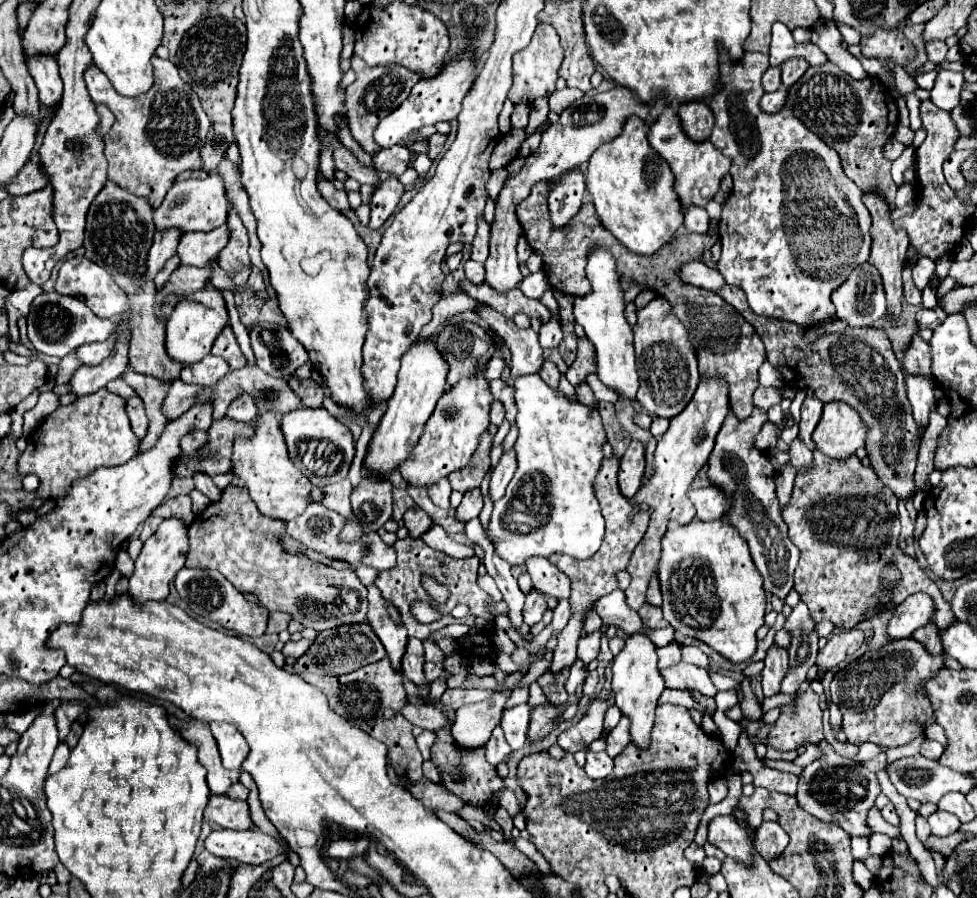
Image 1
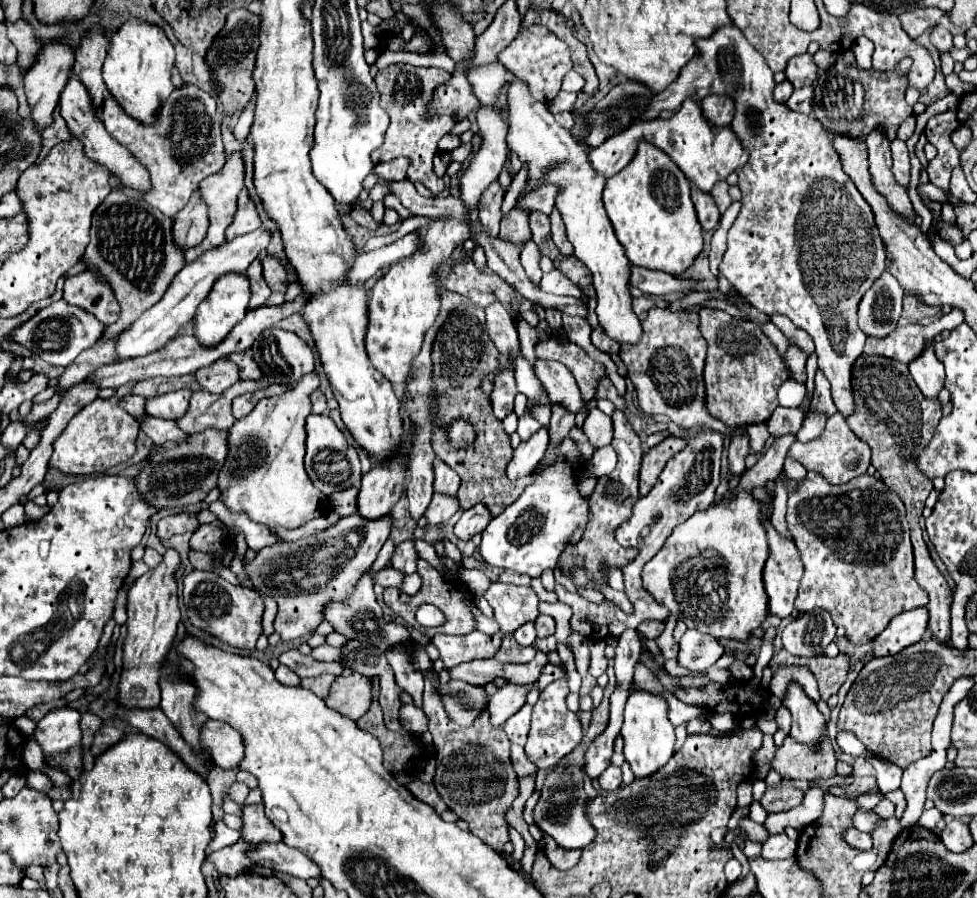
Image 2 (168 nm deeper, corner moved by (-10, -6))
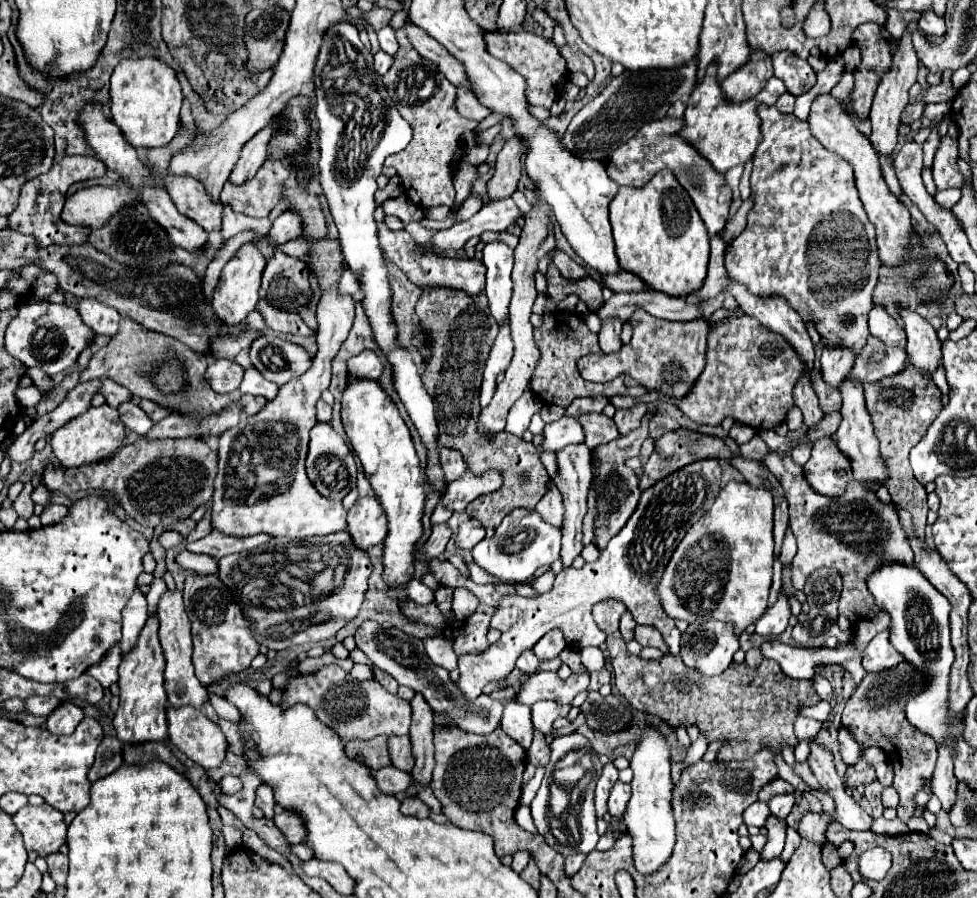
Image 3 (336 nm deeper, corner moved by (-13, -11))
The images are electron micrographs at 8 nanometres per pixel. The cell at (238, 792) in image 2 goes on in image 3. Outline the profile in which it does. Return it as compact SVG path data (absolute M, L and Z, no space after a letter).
M225 776L219 780L219 788L223 794L235 794L241 790L241 780L237 776Z

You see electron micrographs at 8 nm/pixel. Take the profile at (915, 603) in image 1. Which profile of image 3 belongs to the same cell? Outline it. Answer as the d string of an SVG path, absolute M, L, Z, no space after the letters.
M889 630L879 632L879 634L869 642L869 646L867 646L865 652L863 652L863 668L865 668L867 672L883 672L883 670L889 670L889 668L897 666L899 662L901 662L901 654L899 654L899 652L893 652L893 646L889 644Z

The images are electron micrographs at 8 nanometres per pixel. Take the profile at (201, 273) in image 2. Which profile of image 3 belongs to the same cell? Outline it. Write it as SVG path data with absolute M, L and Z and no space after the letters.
M287 210L287 212L283 212L283 214L273 222L271 236L265 238L265 240L259 240L257 246L261 248L263 256L269 258L269 256L273 256L277 244L283 244L285 240L297 238L297 236L303 232L303 226L305 226L305 222L303 222L303 218L301 218L301 212L297 212L297 210Z

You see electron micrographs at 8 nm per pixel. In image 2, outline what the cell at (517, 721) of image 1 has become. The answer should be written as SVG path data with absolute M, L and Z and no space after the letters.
M526 703L516 715L512 715L512 719L504 723L504 731L512 743L518 743L518 745L526 743L526 735L530 729L530 713L532 713L532 705Z

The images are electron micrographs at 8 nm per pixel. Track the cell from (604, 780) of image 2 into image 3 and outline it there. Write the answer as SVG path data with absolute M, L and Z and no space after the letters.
M617 782L611 790L611 796L609 796L609 814L613 818L621 818L625 808L627 808L627 802L629 802L629 796L631 796L631 786L629 784L623 784L623 782Z

